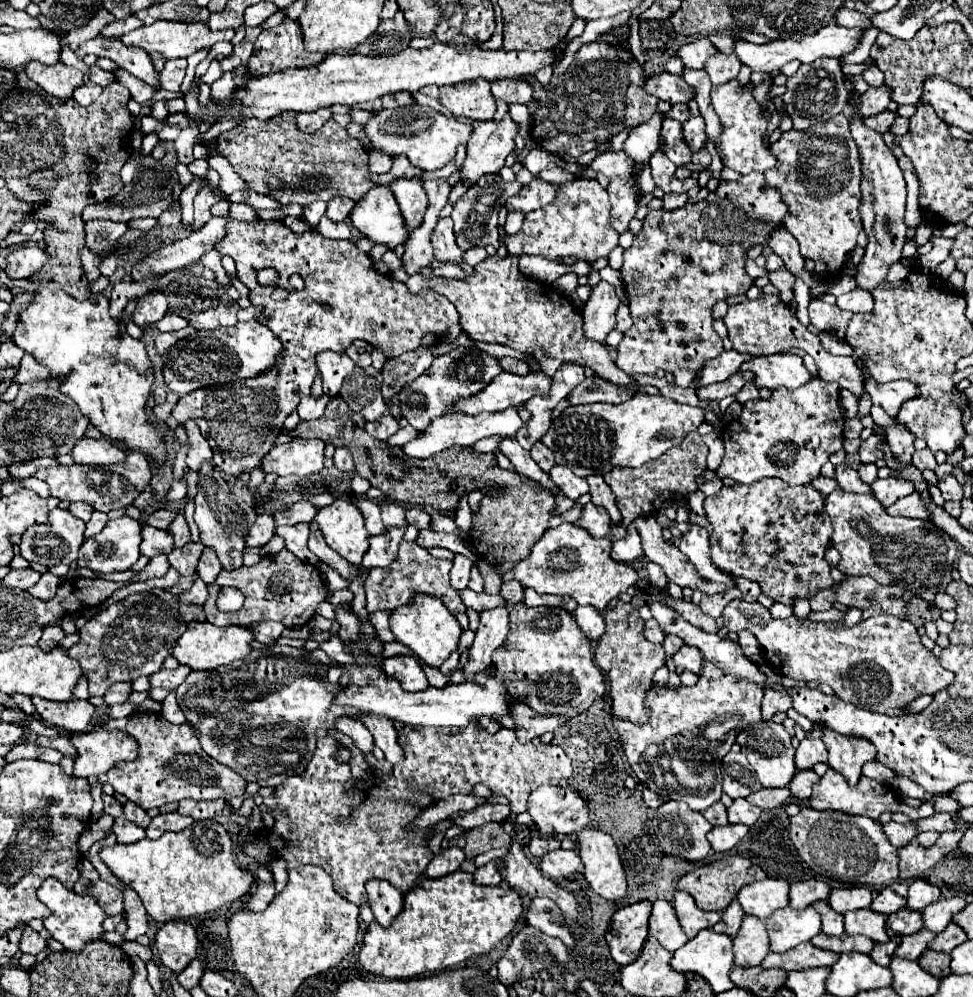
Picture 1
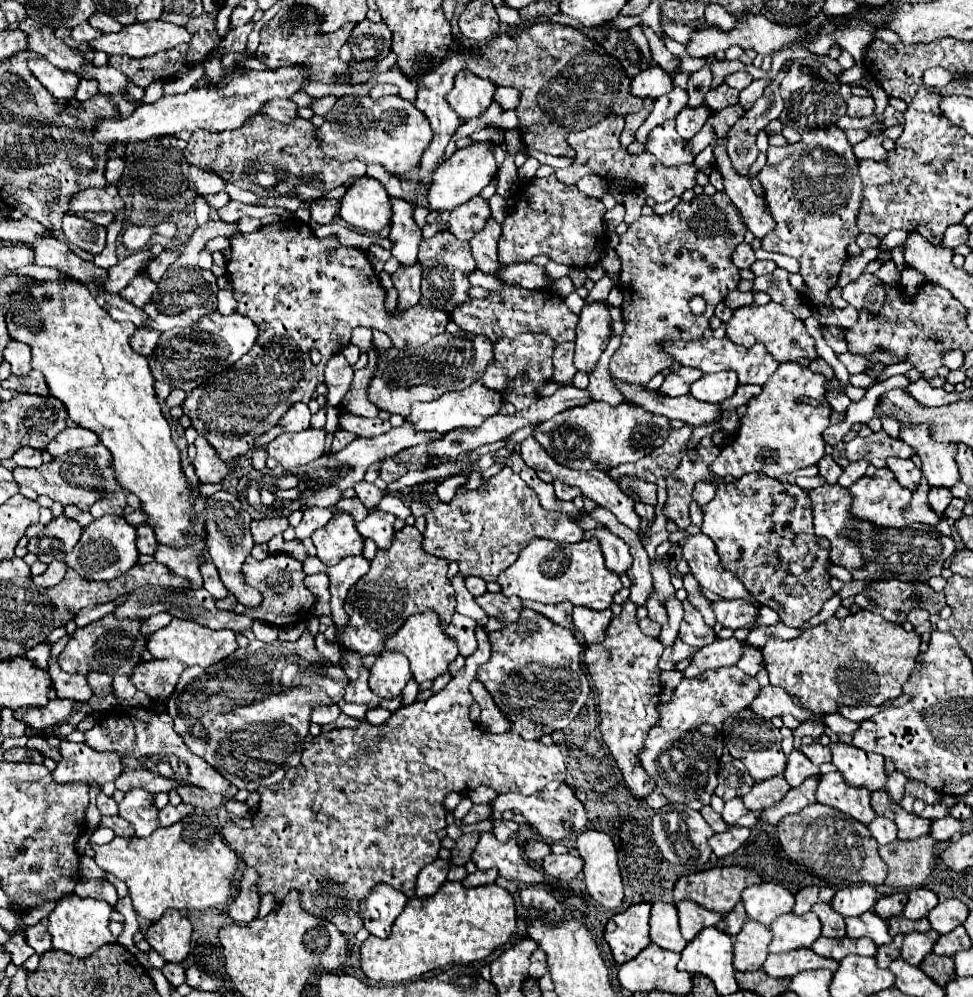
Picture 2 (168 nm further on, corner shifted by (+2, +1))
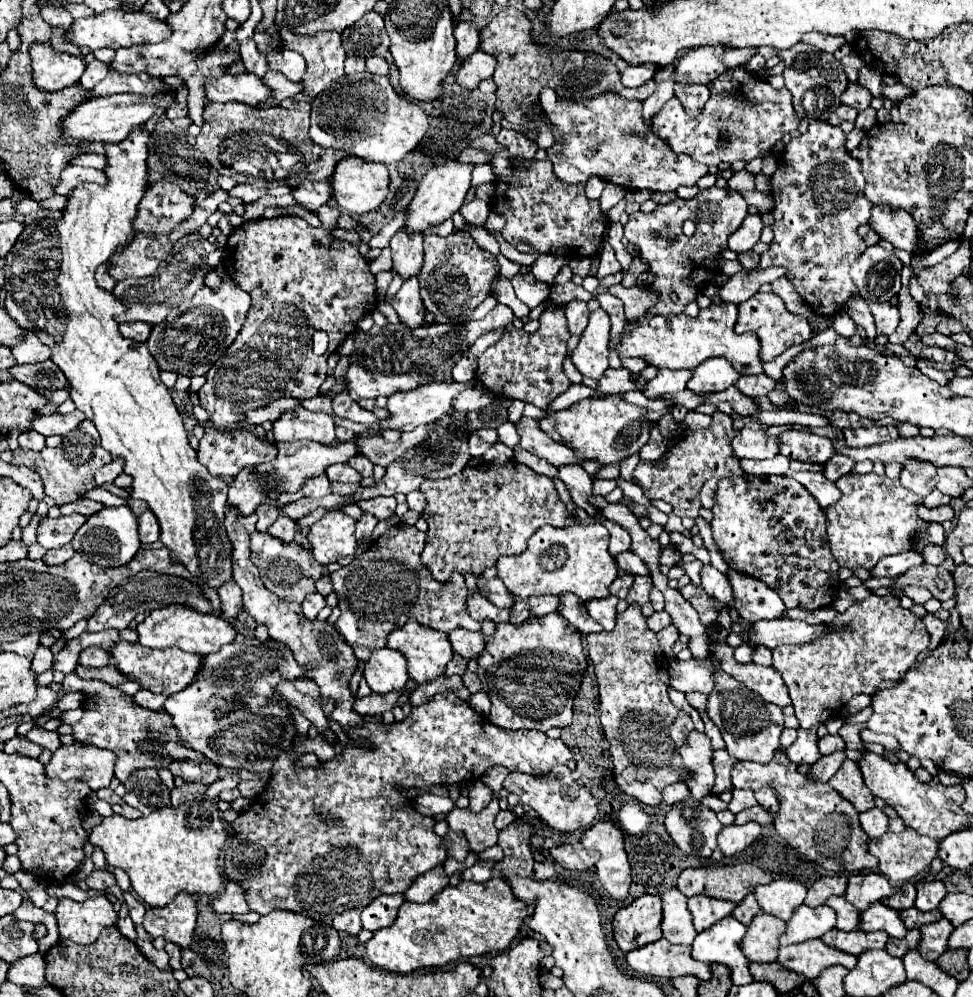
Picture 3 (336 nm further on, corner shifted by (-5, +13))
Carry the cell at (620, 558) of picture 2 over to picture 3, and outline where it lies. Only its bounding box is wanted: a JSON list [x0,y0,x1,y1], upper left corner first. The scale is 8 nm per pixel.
[615,552,649,576]

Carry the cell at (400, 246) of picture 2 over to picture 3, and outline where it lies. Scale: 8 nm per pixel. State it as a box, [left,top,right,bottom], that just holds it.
[391,228,423,280]

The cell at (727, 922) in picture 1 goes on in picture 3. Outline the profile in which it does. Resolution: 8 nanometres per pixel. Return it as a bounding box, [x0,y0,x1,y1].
[733,894,759,926]

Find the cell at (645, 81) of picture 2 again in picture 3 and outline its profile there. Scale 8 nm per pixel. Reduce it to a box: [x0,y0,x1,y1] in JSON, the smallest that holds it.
[621,64,655,88]

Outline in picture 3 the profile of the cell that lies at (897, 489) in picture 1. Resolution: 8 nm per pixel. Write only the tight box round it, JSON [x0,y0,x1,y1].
[827,474,927,570]

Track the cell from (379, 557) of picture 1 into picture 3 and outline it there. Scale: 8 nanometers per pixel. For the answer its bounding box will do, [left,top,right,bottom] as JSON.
[359,498,395,520]

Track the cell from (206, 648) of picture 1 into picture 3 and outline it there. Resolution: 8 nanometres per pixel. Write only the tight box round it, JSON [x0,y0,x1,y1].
[137,604,237,656]

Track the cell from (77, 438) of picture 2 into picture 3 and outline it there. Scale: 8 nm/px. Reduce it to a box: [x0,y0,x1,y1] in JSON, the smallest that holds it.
[31,410,85,436]

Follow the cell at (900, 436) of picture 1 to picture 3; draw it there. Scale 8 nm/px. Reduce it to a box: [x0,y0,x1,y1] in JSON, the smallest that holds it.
[901,460,937,498]

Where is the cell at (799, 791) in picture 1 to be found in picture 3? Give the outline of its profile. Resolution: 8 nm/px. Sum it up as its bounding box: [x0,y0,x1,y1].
[785,730,821,764]

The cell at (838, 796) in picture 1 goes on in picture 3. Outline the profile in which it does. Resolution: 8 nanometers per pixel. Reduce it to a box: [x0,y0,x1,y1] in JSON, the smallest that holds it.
[829,760,875,812]

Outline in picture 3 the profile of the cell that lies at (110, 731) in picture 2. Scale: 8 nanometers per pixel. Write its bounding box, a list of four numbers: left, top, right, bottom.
[63,672,203,782]

